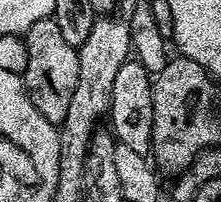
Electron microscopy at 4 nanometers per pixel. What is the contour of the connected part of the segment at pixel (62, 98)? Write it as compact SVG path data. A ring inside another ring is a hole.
M53 18L35 22L35 26L31 26L23 35L27 46L27 70L23 73L25 89L35 110L39 110L47 122L59 126L67 118L67 109L75 94L75 82L79 82L77 49L63 39L63 33Z

